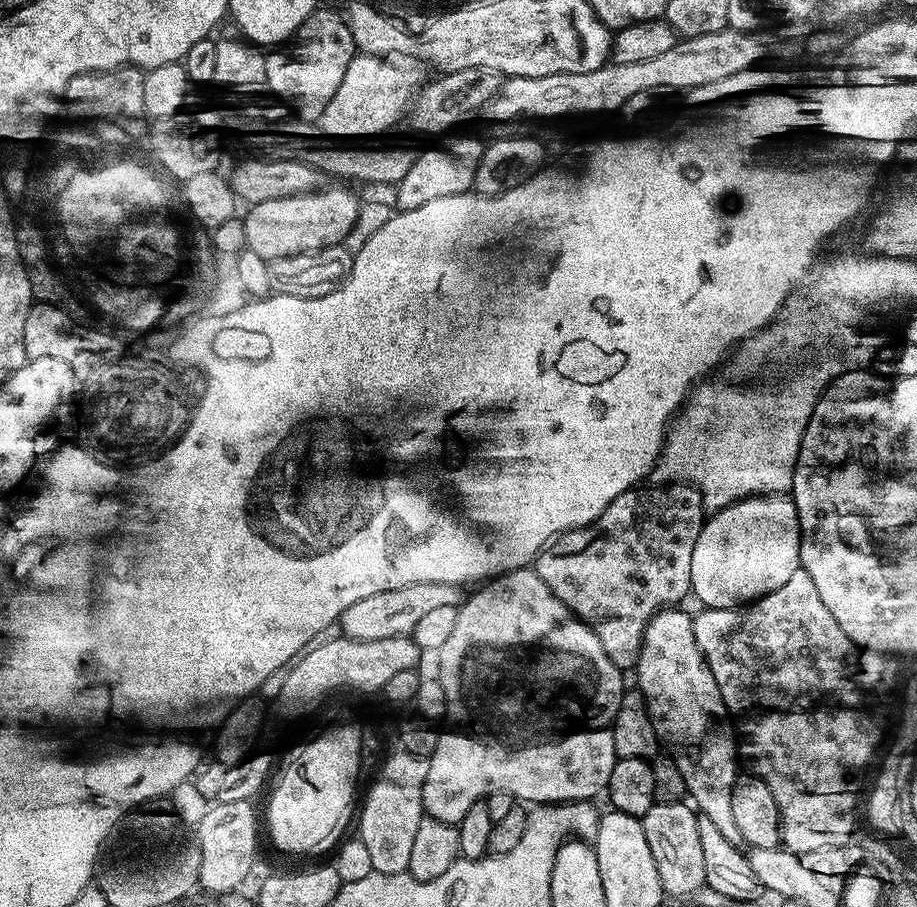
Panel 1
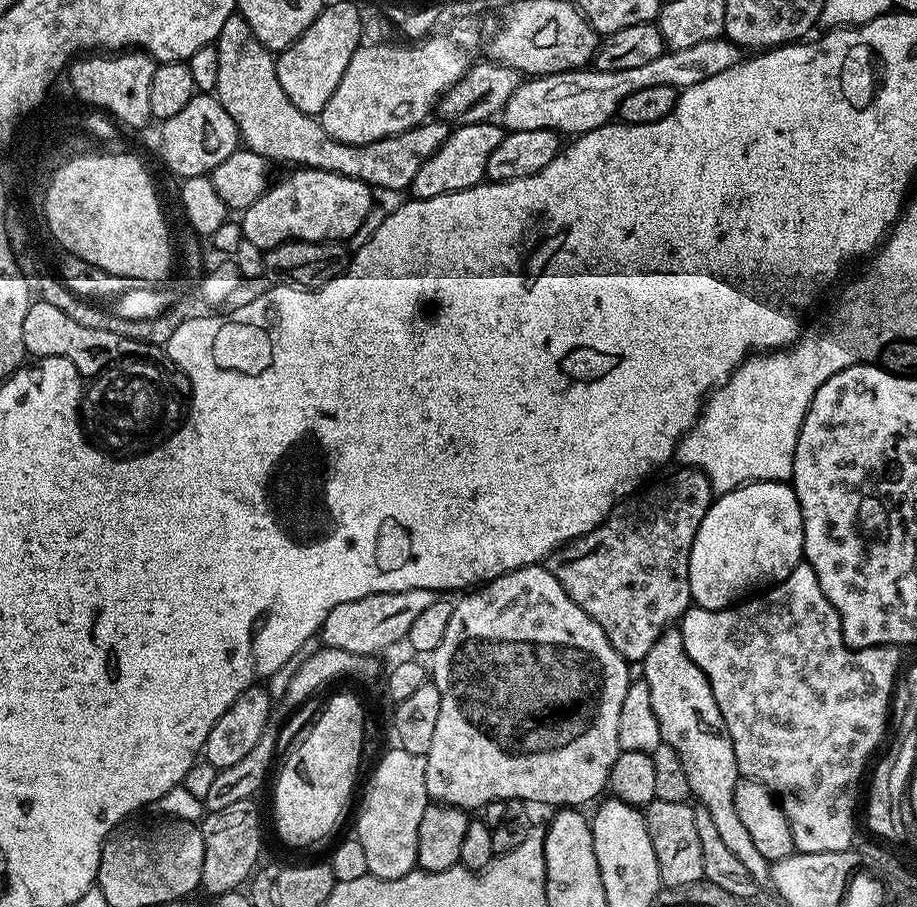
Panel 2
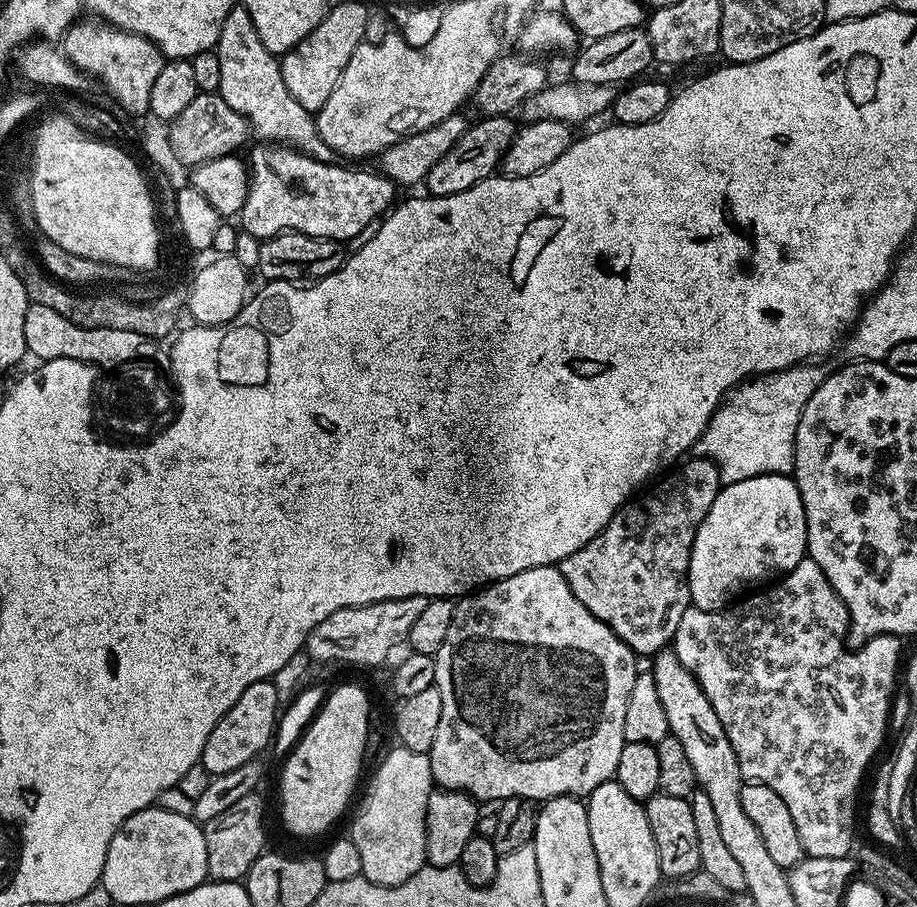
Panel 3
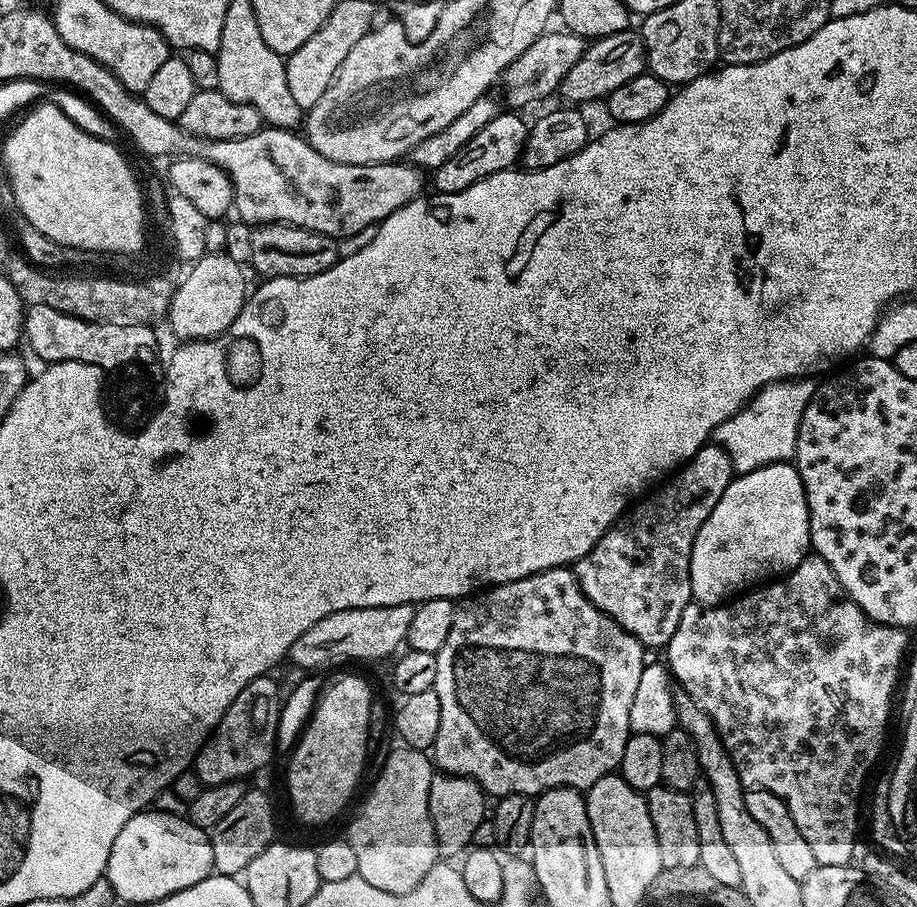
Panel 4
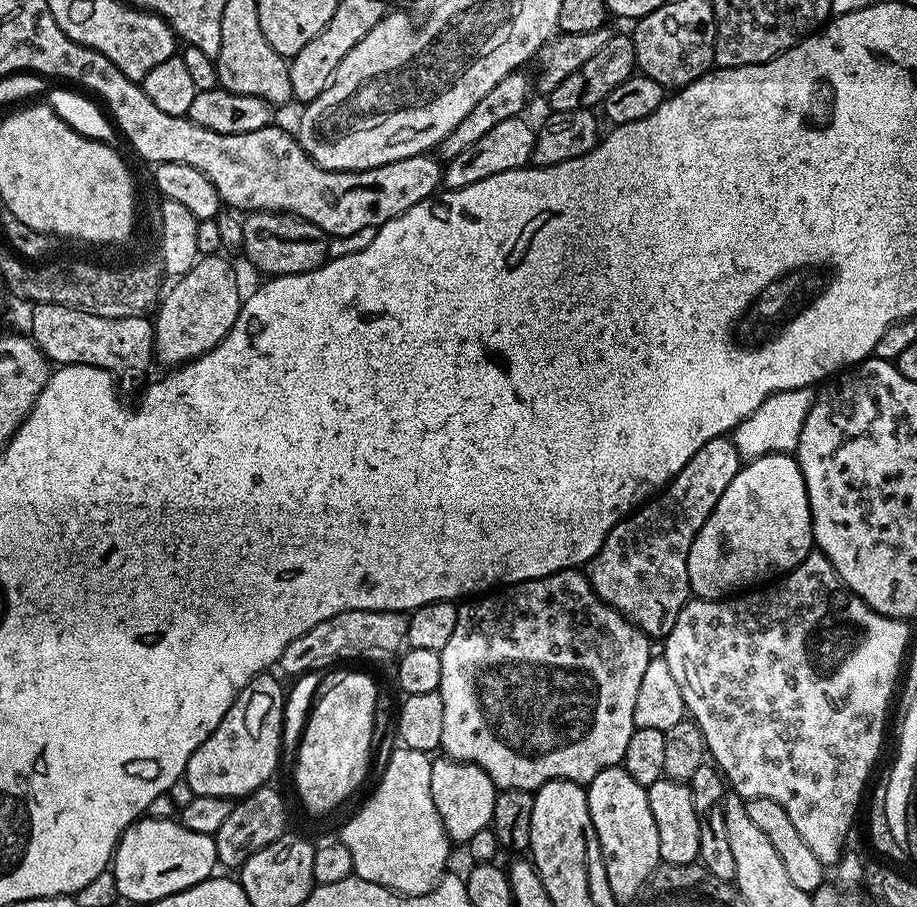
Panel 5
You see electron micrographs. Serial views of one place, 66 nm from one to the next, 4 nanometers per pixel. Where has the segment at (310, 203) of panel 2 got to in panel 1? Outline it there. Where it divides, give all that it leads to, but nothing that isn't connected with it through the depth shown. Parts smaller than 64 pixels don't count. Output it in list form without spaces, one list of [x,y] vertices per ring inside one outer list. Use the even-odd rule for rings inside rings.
[[[348,186],[321,187],[315,192],[290,198],[274,198],[274,202],[251,205],[242,216],[246,226],[247,251],[258,254],[263,260],[301,256],[317,252],[335,244],[343,244],[358,218],[361,197],[358,198]]]

